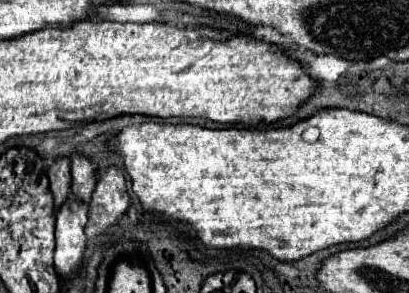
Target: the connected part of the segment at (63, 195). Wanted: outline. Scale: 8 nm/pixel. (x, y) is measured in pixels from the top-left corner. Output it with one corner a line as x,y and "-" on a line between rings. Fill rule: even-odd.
58,159
50,169
48,169
48,179
50,179
50,191
54,197
54,209
58,211
70,197
70,161
68,159

